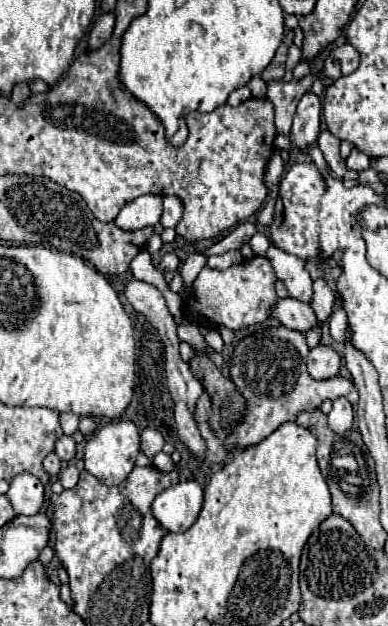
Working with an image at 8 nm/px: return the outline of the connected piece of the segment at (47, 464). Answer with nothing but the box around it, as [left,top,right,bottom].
[43,452,61,476]

